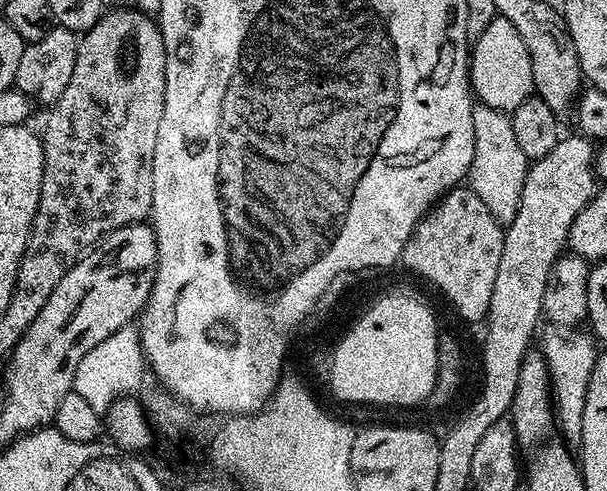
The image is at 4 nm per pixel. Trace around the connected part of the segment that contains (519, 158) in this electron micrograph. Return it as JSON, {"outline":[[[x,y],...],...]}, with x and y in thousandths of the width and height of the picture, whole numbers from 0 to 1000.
{"outline":[[[789,216],[778,226],[776,238],[783,275],[783,322],[776,332],[773,379],[789,397],[792,411],[806,420],[817,448],[834,460],[842,454],[855,426],[855,405],[868,360],[871,328],[865,314],[858,314],[858,297],[852,297],[840,234],[811,228]]]}

